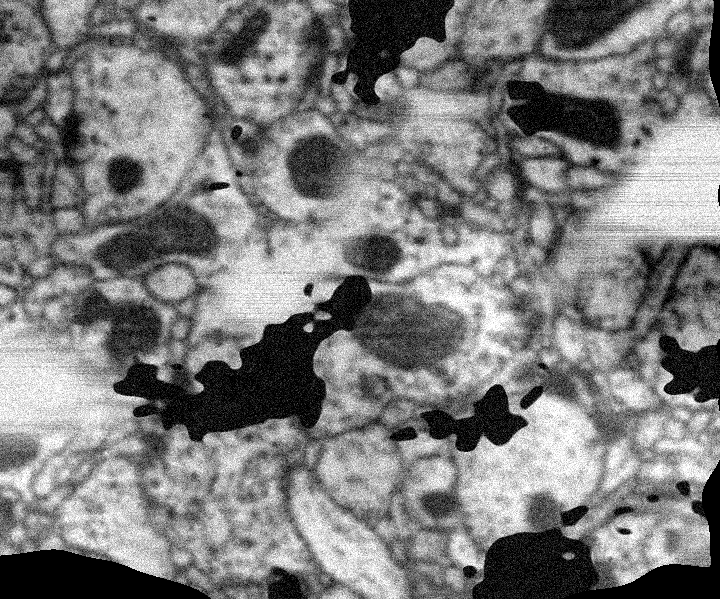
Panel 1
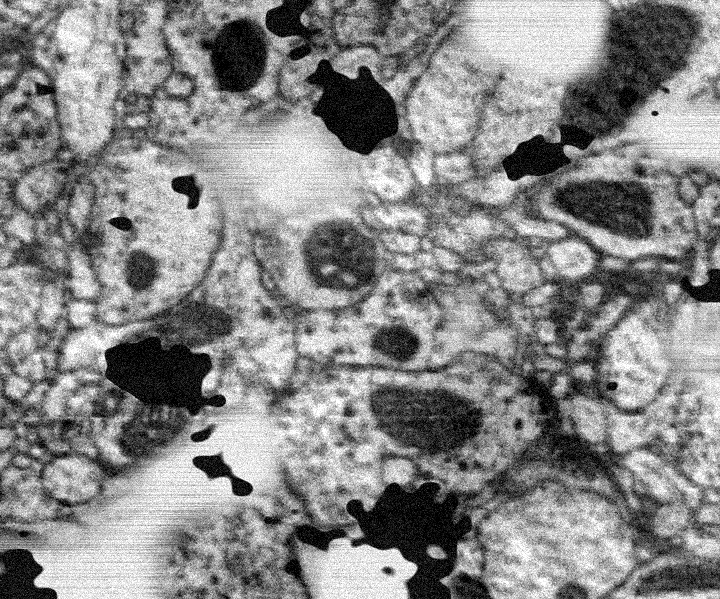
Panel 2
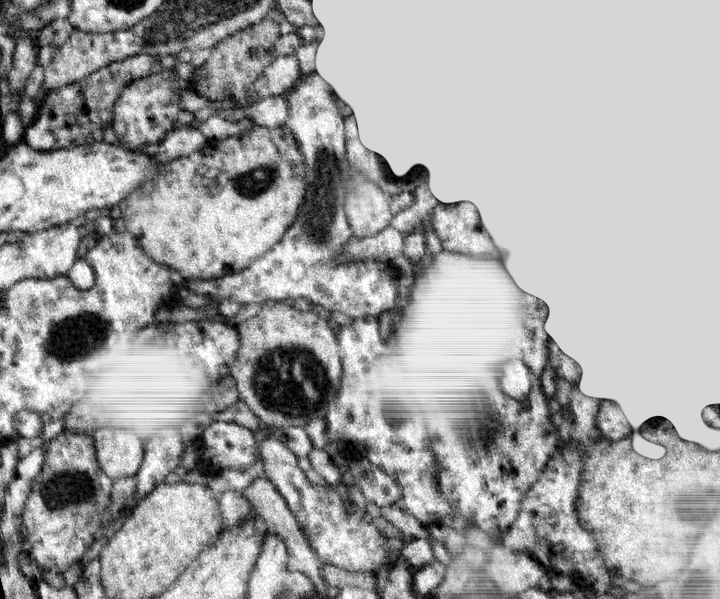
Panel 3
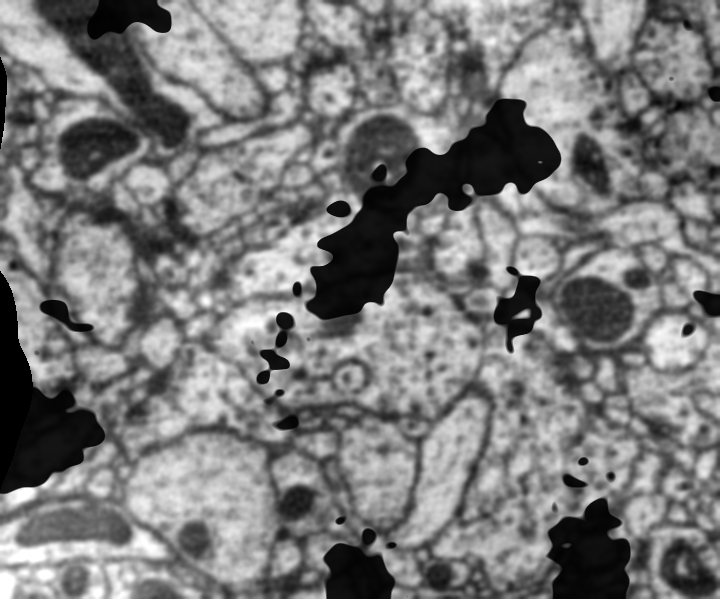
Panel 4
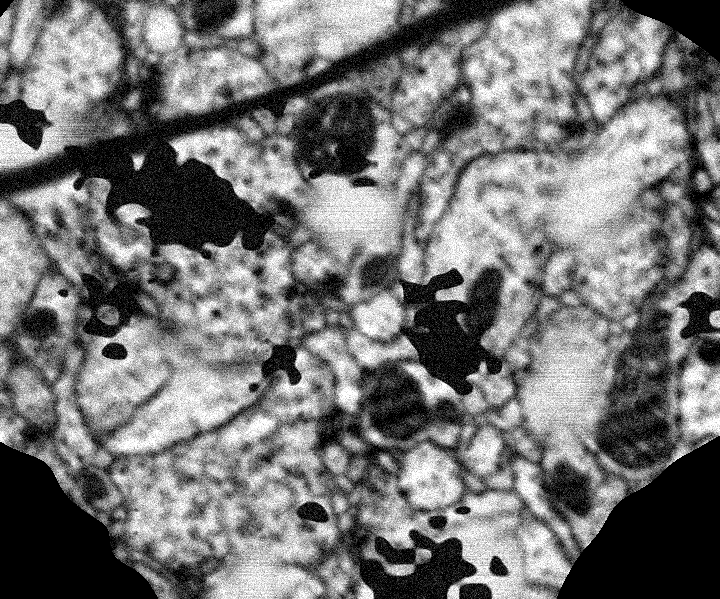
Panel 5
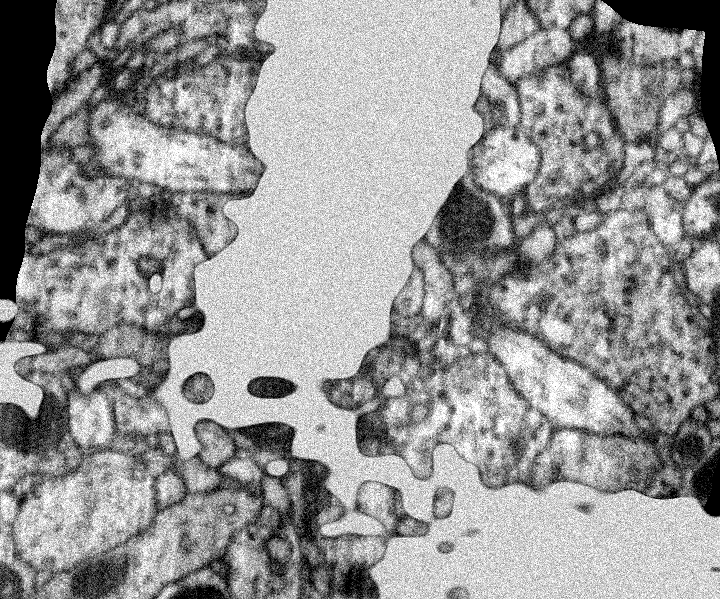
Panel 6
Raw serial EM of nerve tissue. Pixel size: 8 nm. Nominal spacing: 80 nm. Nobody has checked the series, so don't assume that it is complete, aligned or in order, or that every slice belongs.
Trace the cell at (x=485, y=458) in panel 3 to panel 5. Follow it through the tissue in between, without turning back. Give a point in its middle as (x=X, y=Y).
(x=229, y=301)

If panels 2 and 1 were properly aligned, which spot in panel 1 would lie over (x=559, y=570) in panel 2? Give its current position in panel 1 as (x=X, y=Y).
(x=533, y=485)

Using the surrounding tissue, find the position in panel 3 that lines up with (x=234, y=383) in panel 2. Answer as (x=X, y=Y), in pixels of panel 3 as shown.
(x=384, y=245)

